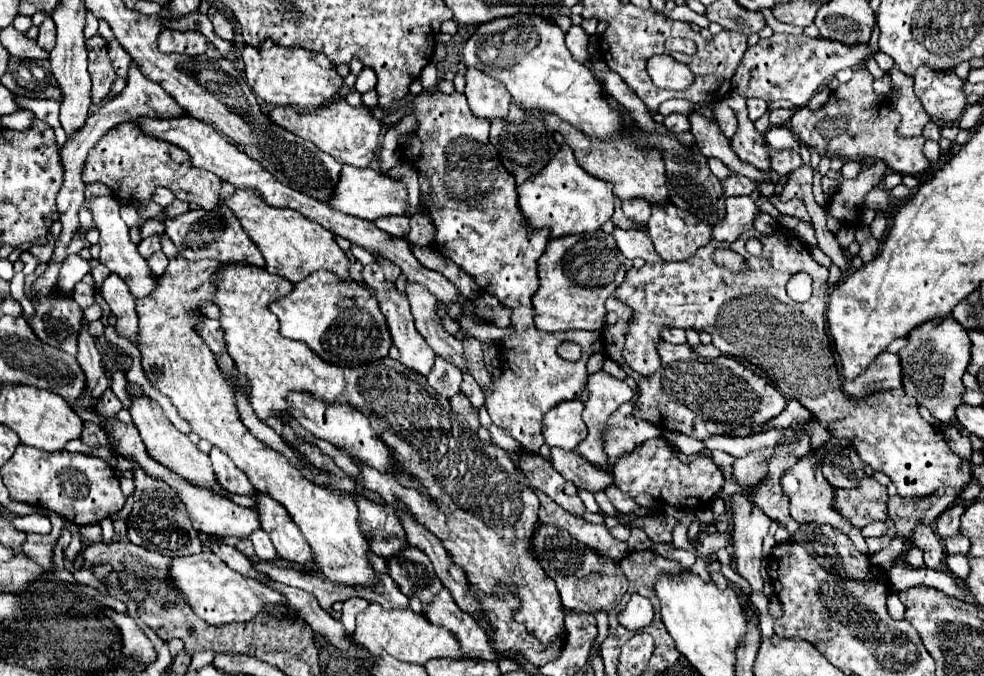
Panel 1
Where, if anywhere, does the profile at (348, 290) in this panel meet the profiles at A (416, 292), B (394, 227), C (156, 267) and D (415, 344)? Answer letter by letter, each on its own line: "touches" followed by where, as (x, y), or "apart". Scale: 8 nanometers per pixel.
A: apart
B: apart
C: apart
D: touches (385, 318)

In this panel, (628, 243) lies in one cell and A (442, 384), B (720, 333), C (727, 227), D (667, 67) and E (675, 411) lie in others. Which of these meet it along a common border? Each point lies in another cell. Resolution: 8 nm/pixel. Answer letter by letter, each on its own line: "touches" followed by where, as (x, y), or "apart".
A: apart
B: touches (654, 262)
C: apart
D: apart
E: apart

